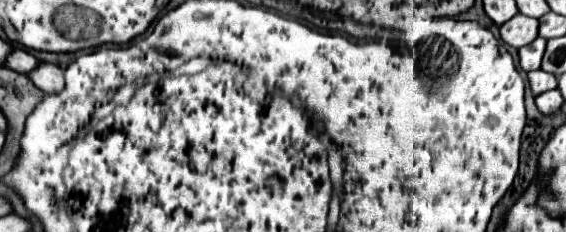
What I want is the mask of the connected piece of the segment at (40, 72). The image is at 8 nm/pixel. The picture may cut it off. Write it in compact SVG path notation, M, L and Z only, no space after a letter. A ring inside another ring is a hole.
M39 62L35 70L27 74L35 86L39 86L43 92L55 92L63 90L63 72L59 66L49 62Z

